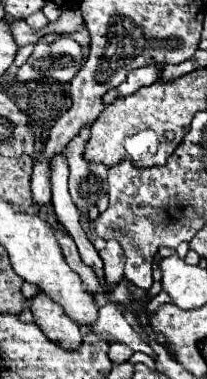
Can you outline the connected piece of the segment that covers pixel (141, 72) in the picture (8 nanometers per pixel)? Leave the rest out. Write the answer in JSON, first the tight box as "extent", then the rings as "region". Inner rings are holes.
{"extent":[117,65,159,97],"region":[[[149,65],[149,67],[141,67],[141,69],[133,69],[133,73],[127,75],[127,79],[117,87],[121,97],[133,95],[137,89],[155,83],[159,77],[159,67],[157,65]]]}

